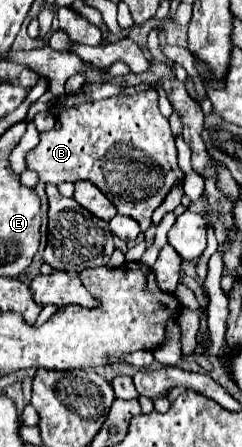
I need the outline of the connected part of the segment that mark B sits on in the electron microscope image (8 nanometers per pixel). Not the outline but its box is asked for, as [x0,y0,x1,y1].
[28,90,184,230]

